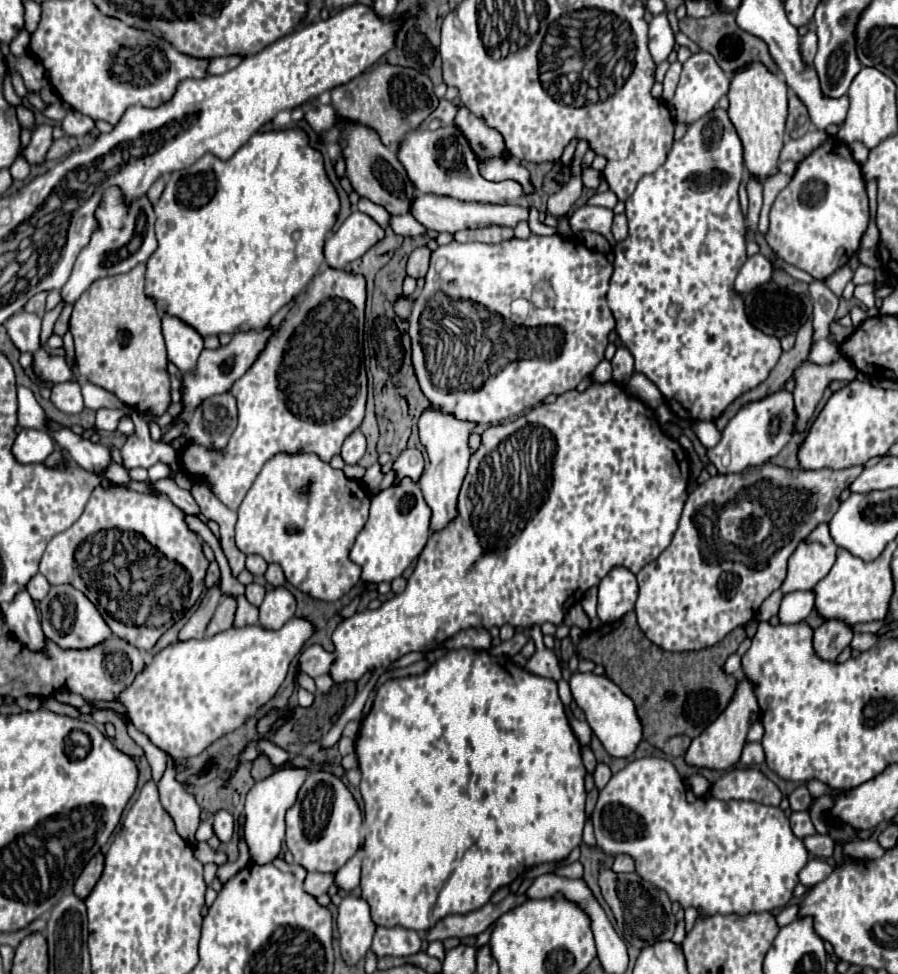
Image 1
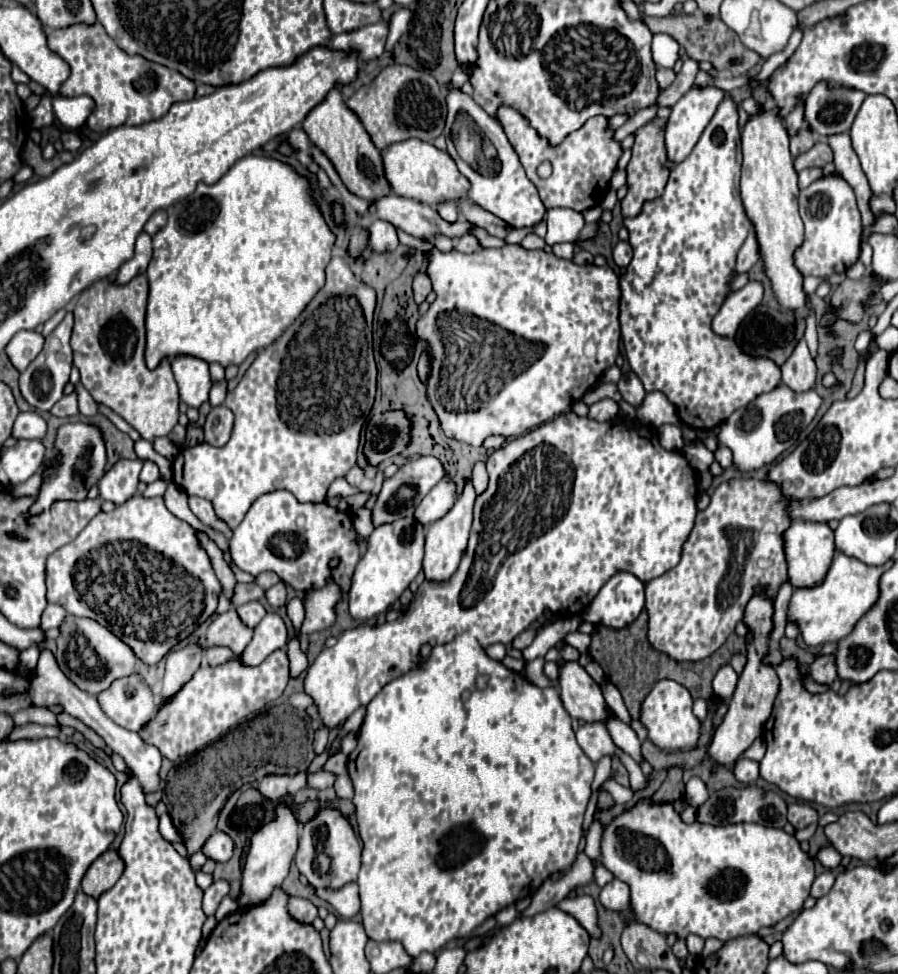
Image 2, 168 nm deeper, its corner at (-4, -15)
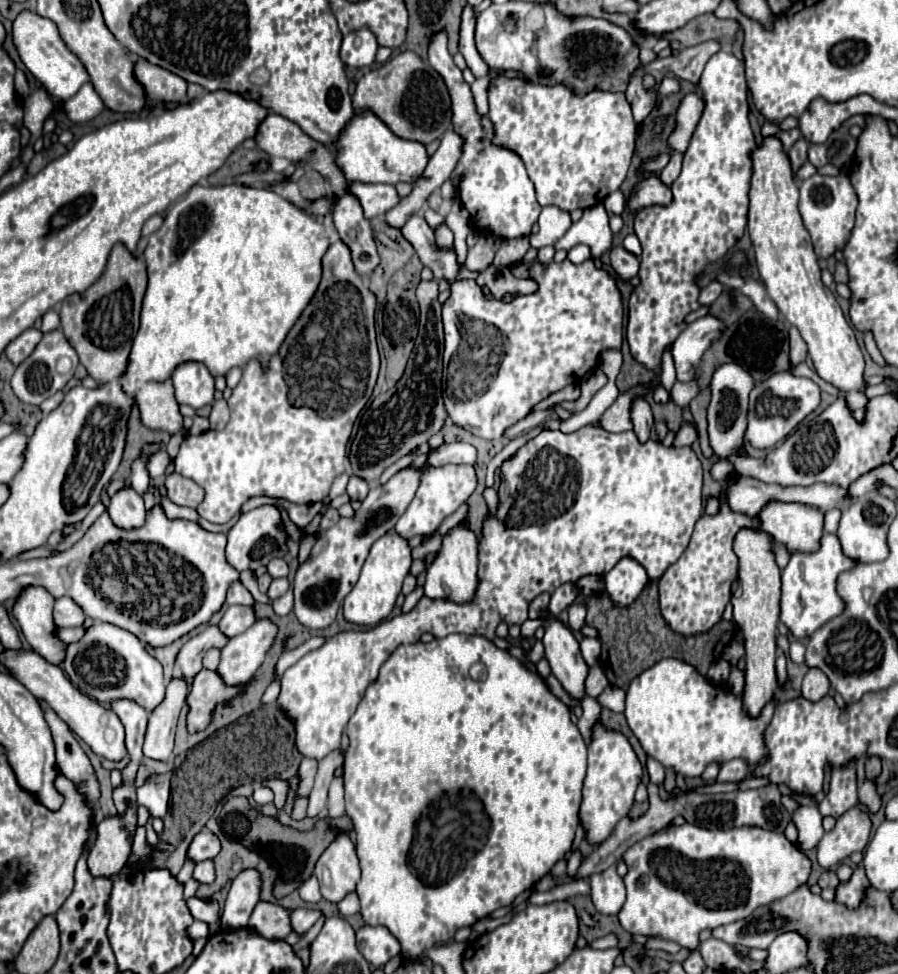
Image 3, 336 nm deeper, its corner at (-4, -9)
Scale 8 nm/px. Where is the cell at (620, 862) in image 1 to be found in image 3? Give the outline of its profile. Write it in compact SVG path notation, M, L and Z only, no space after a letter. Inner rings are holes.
M616 865L602 873L590 875L586 881L592 887L592 901L596 911L602 915L618 915L626 901L626 889L622 877L616 873Z

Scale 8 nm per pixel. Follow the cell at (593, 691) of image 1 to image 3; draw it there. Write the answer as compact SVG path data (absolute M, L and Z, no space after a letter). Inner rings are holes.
M546 609L540 611L538 617L544 621L542 643L552 673L572 697L576 699L584 697L584 681L588 675L588 665L582 661L582 655L578 653L576 637L562 621L550 617Z

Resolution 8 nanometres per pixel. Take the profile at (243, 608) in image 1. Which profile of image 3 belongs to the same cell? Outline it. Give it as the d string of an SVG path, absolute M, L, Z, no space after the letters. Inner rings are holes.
M204 627L202 633L198 633L188 643L182 645L182 649L176 655L174 665L184 675L184 679L192 679L202 669L204 653L212 647L222 649L222 645L226 645L226 641L228 641L228 637L222 637L222 633L218 633L218 627Z

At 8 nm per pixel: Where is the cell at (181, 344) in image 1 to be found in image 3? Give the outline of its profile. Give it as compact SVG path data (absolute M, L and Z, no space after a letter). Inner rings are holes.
M202 363L180 365L172 373L172 385L178 405L200 409L214 401L214 377Z

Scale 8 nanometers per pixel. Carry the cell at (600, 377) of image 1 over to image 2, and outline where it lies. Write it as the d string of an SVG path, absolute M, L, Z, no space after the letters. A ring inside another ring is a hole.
M600 399L594 405L590 405L588 417L596 419L596 421L608 421L608 419L614 419L618 415L618 411L620 411L620 407L614 399Z

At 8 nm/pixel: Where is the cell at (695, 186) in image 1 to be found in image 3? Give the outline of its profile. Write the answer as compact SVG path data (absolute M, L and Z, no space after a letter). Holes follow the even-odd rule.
M718 51L698 81L704 111L684 155L682 173L672 185L674 201L668 207L644 207L634 221L642 243L640 285L628 300L626 340L634 359L660 373L666 345L686 327L684 315L696 311L696 275L734 249L746 229L752 151L756 139L748 121L748 87L744 63L732 53Z

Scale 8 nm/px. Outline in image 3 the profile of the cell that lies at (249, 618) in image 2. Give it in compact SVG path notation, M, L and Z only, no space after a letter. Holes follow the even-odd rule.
M232 605L222 615L222 619L218 623L218 629L226 637L236 637L236 635L244 633L254 621L256 621L254 619L254 609L242 609L242 605Z

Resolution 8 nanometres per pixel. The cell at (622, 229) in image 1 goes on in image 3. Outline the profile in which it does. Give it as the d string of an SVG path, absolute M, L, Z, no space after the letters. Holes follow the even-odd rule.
M612 247L610 265L616 271L616 275L620 279L624 279L624 281L630 281L632 277L636 277L638 269L640 269L640 261L622 247Z

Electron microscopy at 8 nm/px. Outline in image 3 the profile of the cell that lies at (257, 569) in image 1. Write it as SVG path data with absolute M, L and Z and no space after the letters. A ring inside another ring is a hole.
M272 559L268 563L268 573L272 577L288 577L288 565L284 559Z

